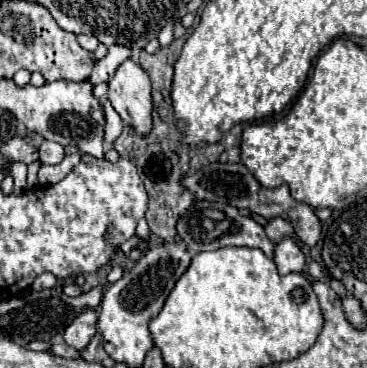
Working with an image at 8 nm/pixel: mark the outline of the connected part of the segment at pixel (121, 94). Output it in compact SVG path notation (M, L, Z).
M132 59L124 61L118 69L116 75L108 81L108 99L116 113L122 117L124 125L128 125L136 135L148 137L148 129L152 129L152 95L150 95L150 79L146 71L134 63Z

